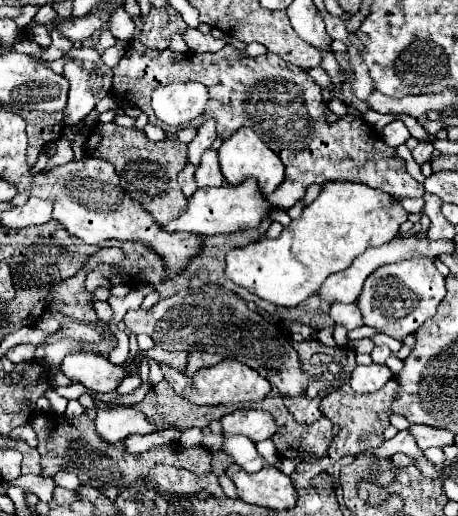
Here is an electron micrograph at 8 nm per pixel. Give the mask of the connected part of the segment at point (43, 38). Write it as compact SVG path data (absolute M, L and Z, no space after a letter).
M30 24L28 28L26 28L26 34L28 34L28 38L32 38L32 40L36 40L40 46L50 46L50 34L48 34L48 30L46 30L46 26L38 26L38 24Z

